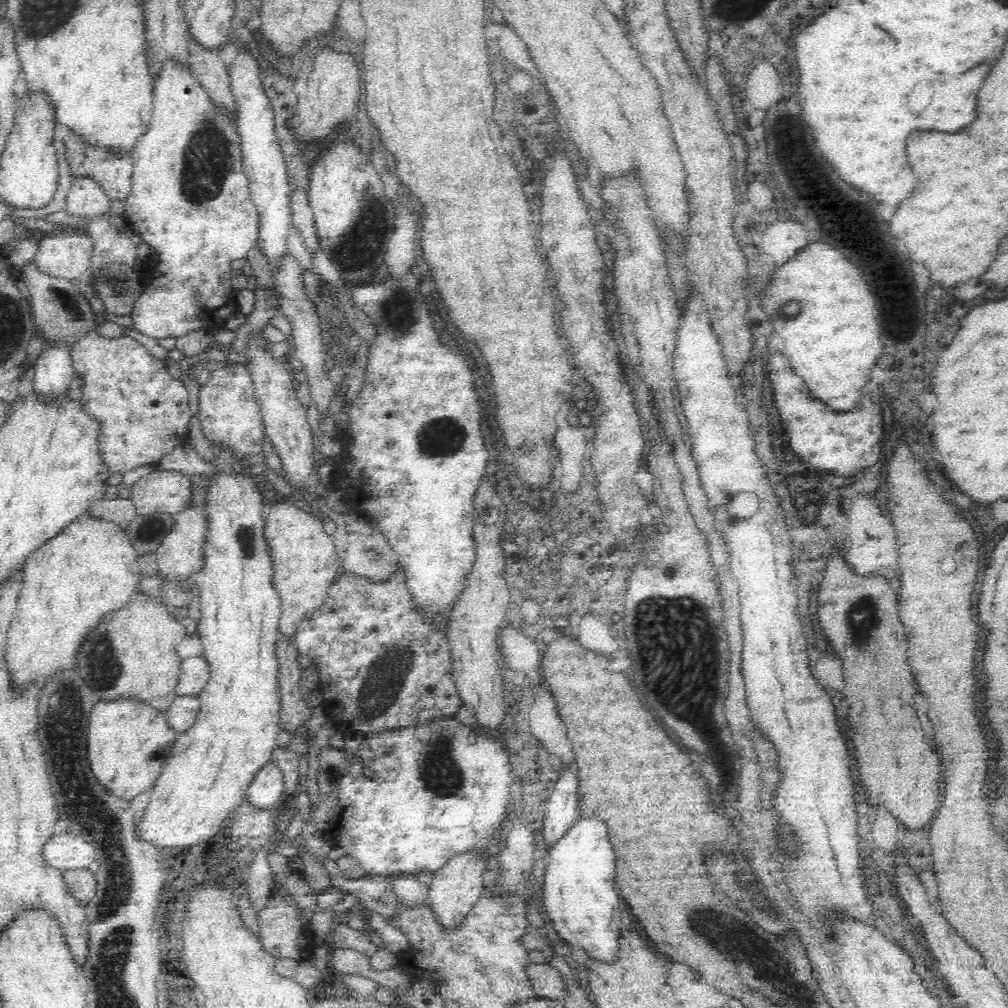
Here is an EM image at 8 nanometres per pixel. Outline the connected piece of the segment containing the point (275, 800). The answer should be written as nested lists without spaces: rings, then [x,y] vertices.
[[[272,762],[262,766],[249,784],[246,797],[252,805],[274,809],[284,797],[284,777],[280,768]]]

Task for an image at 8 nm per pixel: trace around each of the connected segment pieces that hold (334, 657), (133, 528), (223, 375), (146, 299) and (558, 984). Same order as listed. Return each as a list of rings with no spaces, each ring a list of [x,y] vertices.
[[[398,564],[398,568],[394,569],[385,579],[374,582],[368,577],[362,577],[356,573],[342,572],[335,577],[334,582],[330,585],[328,596],[324,604],[318,610],[310,615],[306,615],[302,622],[299,622],[297,631],[295,632],[295,643],[300,654],[306,654],[311,658],[311,662],[318,670],[318,692],[322,694],[323,703],[320,705],[325,709],[328,718],[341,728],[343,731],[354,734],[362,732],[363,735],[382,729],[400,728],[402,725],[418,724],[418,722],[428,722],[432,718],[454,718],[459,708],[462,706],[461,696],[457,690],[457,686],[453,677],[452,653],[449,649],[447,641],[447,623],[449,614],[446,611],[432,611],[431,613],[422,613],[414,601],[414,597],[410,595],[409,588],[406,586],[406,575],[404,575],[404,567]]]
[[[153,513],[148,516],[136,515],[126,528],[126,535],[138,548],[138,554],[156,552],[166,533],[173,527],[173,515]]]
[[[228,362],[214,367],[209,381],[199,391],[197,402],[197,416],[208,440],[234,447],[236,453],[244,453],[246,456],[262,451],[265,428],[250,377],[242,364]]]
[[[166,57],[153,80],[152,87],[152,104],[149,125],[146,132],[143,132],[133,144],[131,148],[131,159],[133,160],[133,167],[131,172],[131,189],[129,195],[124,200],[125,216],[133,232],[136,232],[142,237],[142,242],[154,249],[154,253],[148,256],[143,267],[143,280],[145,281],[144,292],[142,296],[136,300],[134,308],[129,316],[132,319],[133,327],[144,336],[150,338],[178,338],[184,336],[192,331],[200,329],[210,329],[216,331],[217,329],[224,329],[224,320],[235,312],[236,306],[227,303],[228,290],[221,282],[222,277],[232,271],[231,262],[244,258],[250,250],[258,246],[259,242],[259,221],[261,217],[257,212],[257,206],[250,198],[249,182],[243,167],[243,158],[241,155],[241,140],[237,133],[237,119],[234,119],[234,113],[226,107],[220,105],[210,97],[210,93],[206,91],[204,85],[196,80],[196,75],[192,71],[189,63],[182,63],[174,57]]]
[[[531,962],[526,972],[528,972],[536,997],[564,1000],[568,993],[566,980],[548,962]]]

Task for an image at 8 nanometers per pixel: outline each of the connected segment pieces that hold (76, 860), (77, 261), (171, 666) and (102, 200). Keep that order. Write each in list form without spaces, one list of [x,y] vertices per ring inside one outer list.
[[[56,834],[45,844],[42,855],[50,867],[61,871],[88,868],[96,860],[95,848],[90,842],[73,834]]]
[[[71,231],[63,235],[44,235],[37,243],[39,250],[33,260],[43,274],[68,281],[82,279],[88,274],[94,246],[87,233]]]
[[[136,590],[134,594],[132,594],[132,598],[130,598],[130,602],[124,606],[124,608],[114,609],[113,611],[107,612],[106,616],[100,620],[100,624],[98,624],[98,628],[100,630],[106,630],[108,632],[108,640],[110,640],[110,644],[112,644],[112,652],[114,652],[114,656],[116,656],[116,662],[118,662],[118,666],[120,666],[120,674],[116,677],[116,682],[110,686],[110,690],[104,691],[96,691],[94,690],[93,695],[96,696],[98,692],[98,701],[100,700],[116,700],[116,698],[137,698],[138,700],[142,700],[143,702],[147,702],[151,706],[154,706],[156,709],[160,709],[161,712],[165,713],[166,709],[170,708],[172,702],[177,698],[175,689],[179,679],[179,672],[181,666],[181,659],[178,657],[176,653],[176,646],[182,640],[182,637],[186,634],[186,630],[178,620],[176,620],[175,615],[173,614],[173,608],[166,605],[166,603],[162,602],[161,596],[152,596],[148,593],[144,593],[144,591]]]
[[[72,175],[72,185],[66,196],[65,209],[73,216],[109,216],[110,198],[102,185],[90,175]]]

